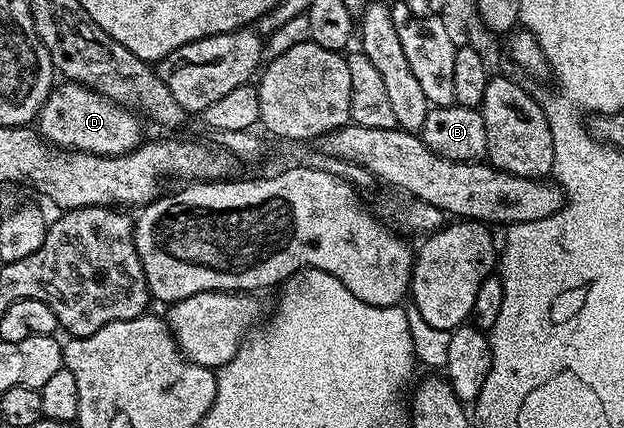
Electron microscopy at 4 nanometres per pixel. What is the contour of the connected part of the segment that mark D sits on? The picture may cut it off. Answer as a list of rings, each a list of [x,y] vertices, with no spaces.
[[[68,80],[54,85],[41,113],[35,119],[36,129],[46,142],[63,150],[82,150],[88,154],[126,154],[141,145],[141,122],[127,106],[112,102],[97,90]]]

